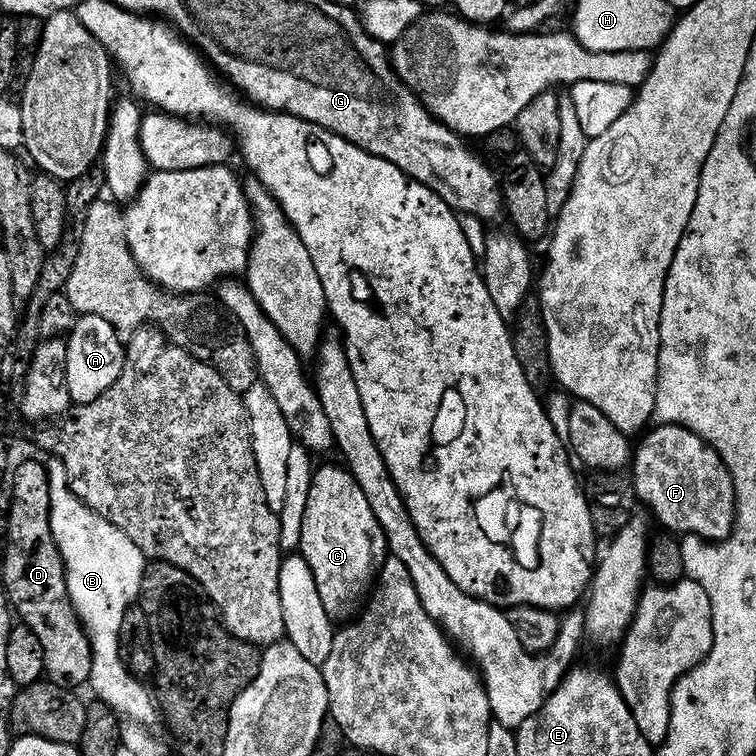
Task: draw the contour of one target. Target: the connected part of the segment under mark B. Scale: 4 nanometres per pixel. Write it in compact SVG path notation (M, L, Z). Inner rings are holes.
M59 462L53 463L48 469L50 478L50 526L54 534L54 542L64 559L64 571L68 573L68 589L72 605L84 623L84 630L88 633L88 641L92 643L92 662L95 668L90 681L90 688L97 692L99 699L116 709L121 717L141 726L152 726L154 714L149 708L152 692L146 687L143 679L133 676L125 670L124 663L119 656L119 630L122 627L123 615L128 608L135 605L140 598L140 587L146 567L146 557L118 526L114 526L106 518L102 518L92 508L86 507L82 501L72 493L72 486L68 479L66 466ZM112 672L121 672L120 680Z

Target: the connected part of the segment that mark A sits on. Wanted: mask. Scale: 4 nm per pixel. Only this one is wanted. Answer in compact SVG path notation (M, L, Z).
M80 316L66 336L68 357L66 358L65 386L69 388L69 398L79 406L94 402L110 388L124 369L125 341L116 327L104 318Z

